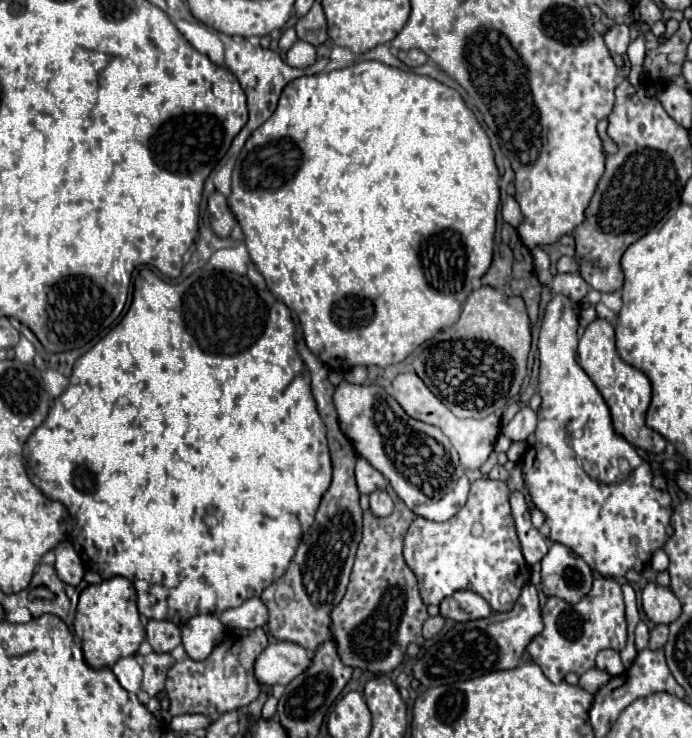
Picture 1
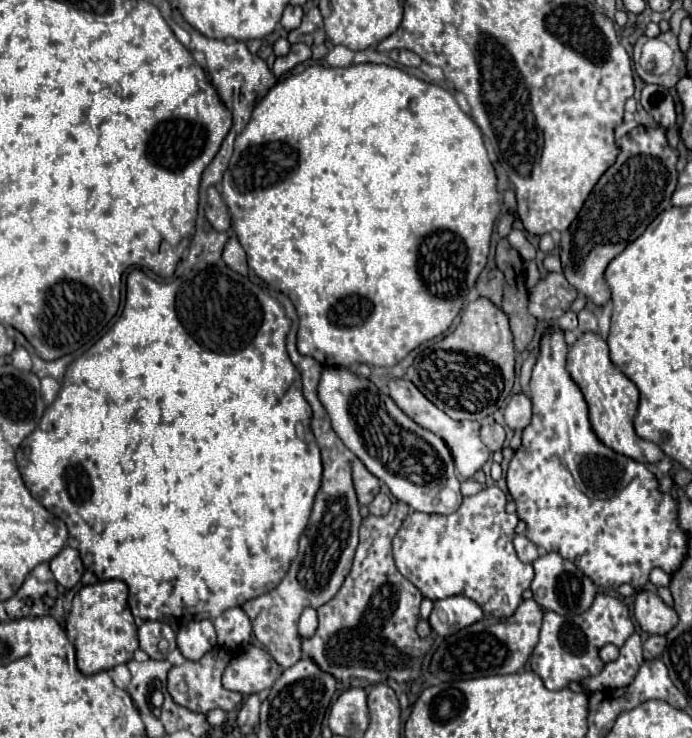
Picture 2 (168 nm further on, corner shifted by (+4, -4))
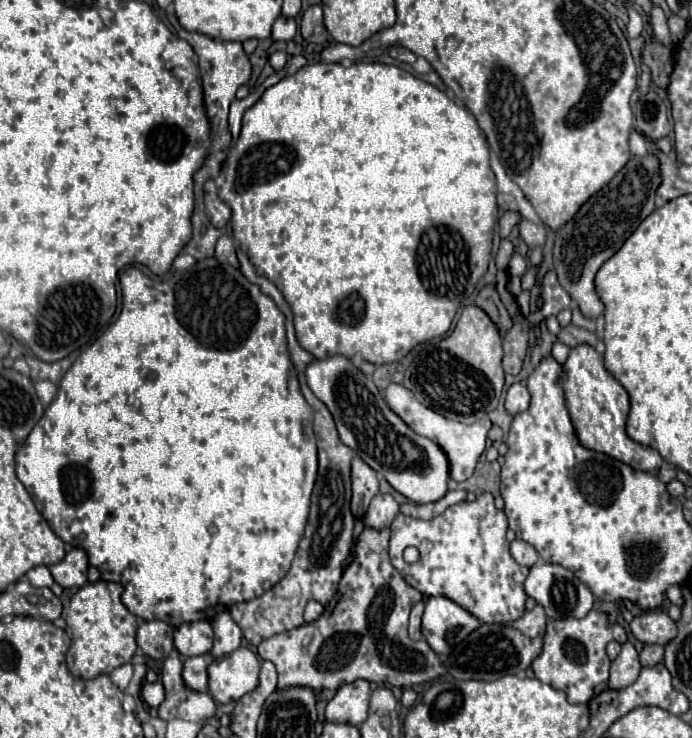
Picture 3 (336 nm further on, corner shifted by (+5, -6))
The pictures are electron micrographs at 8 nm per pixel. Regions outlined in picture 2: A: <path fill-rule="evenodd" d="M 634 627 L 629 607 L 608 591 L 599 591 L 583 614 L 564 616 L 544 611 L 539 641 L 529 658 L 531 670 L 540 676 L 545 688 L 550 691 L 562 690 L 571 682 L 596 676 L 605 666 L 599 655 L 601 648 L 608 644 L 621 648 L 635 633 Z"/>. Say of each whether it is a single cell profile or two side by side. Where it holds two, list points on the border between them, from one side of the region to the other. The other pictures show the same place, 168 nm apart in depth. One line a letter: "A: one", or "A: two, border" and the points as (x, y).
A: one

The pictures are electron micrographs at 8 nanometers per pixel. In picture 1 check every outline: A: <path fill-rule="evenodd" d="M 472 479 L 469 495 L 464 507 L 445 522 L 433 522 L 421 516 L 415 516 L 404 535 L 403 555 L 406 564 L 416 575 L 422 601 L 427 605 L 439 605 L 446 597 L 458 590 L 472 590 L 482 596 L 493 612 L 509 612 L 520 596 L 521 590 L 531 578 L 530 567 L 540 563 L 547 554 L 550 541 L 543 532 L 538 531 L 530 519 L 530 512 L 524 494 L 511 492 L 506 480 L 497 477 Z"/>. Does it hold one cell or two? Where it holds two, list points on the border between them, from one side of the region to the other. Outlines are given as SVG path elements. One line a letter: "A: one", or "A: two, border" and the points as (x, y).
A: two, border (511, 492), (508, 495), (511, 516), (514, 521), (521, 554), (529, 567)

